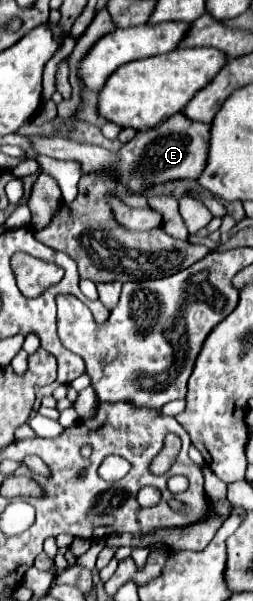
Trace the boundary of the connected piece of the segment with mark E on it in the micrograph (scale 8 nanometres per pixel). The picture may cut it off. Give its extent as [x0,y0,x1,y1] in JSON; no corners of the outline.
[30,113,210,193]

